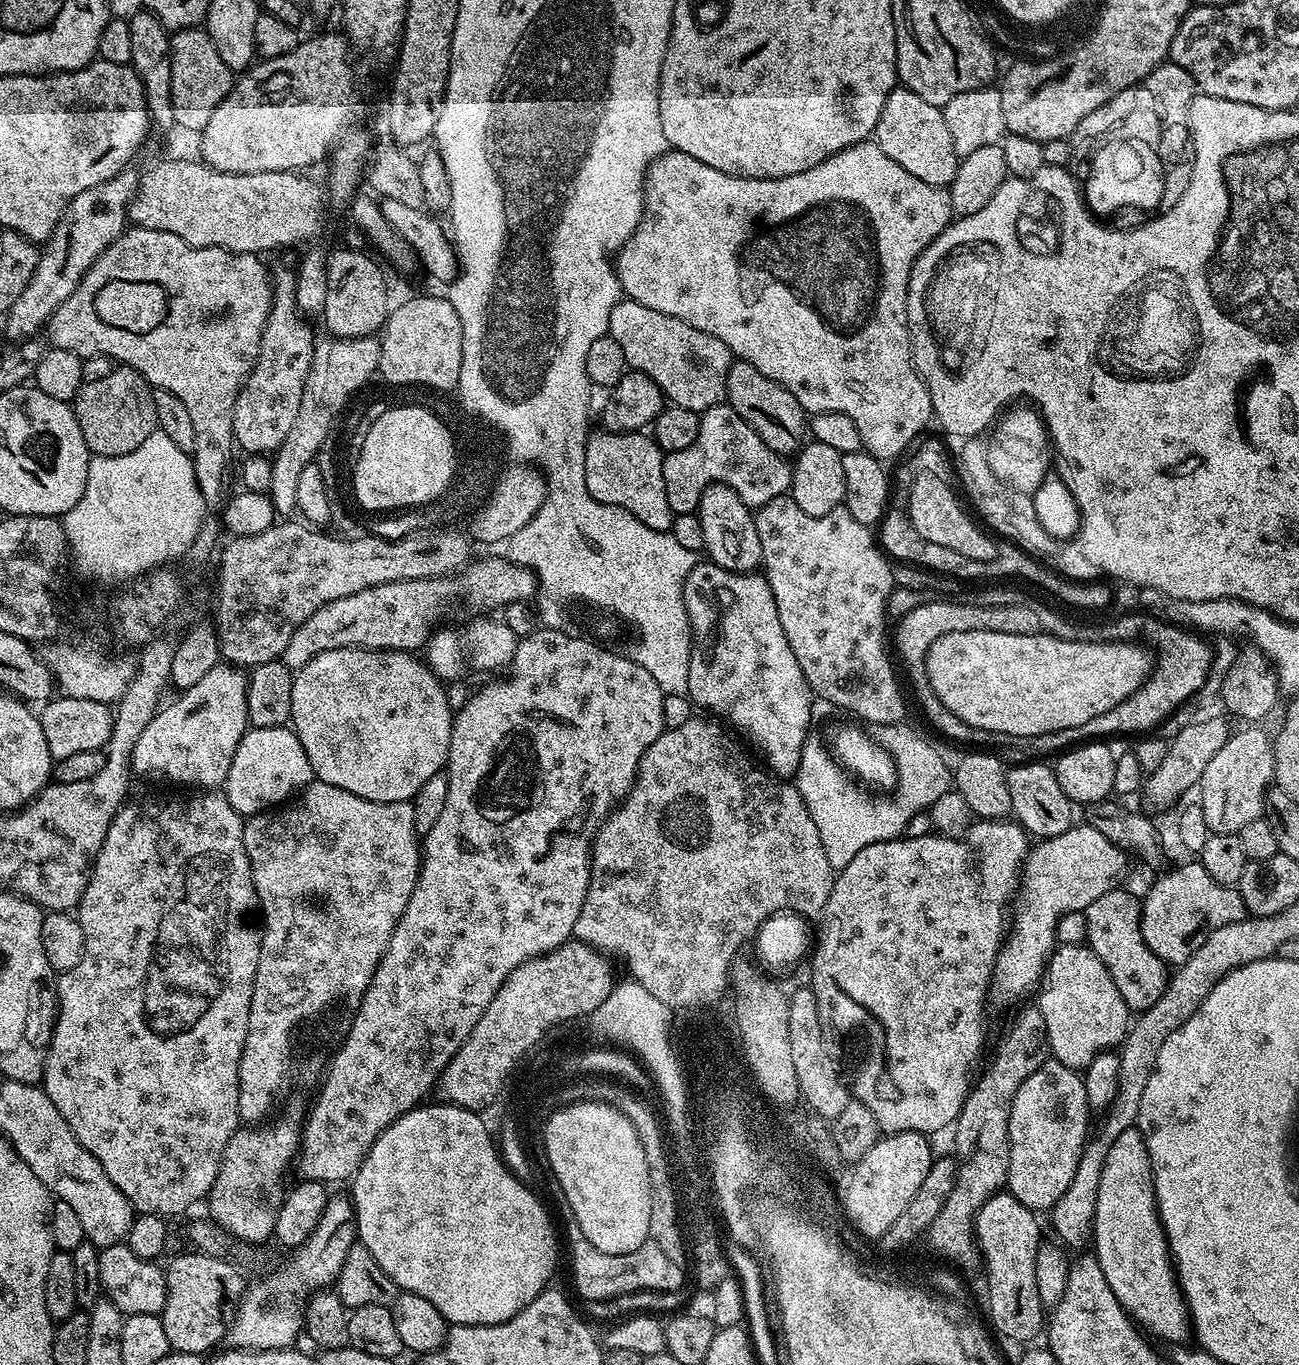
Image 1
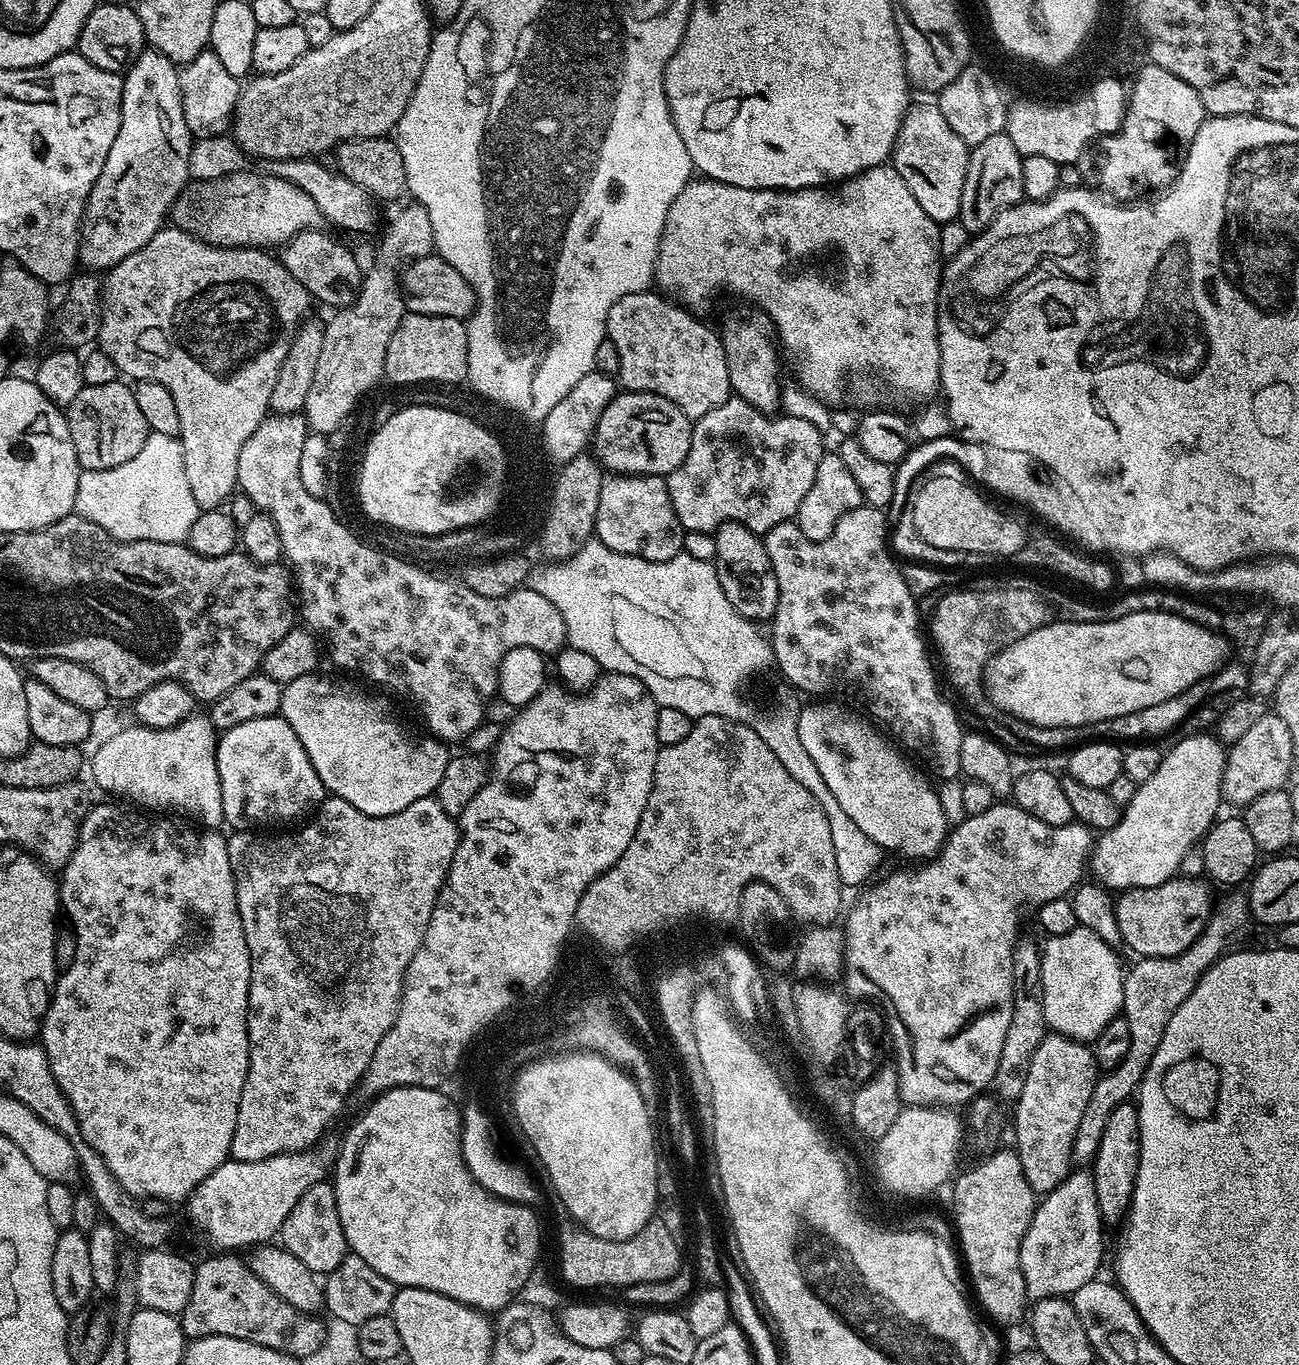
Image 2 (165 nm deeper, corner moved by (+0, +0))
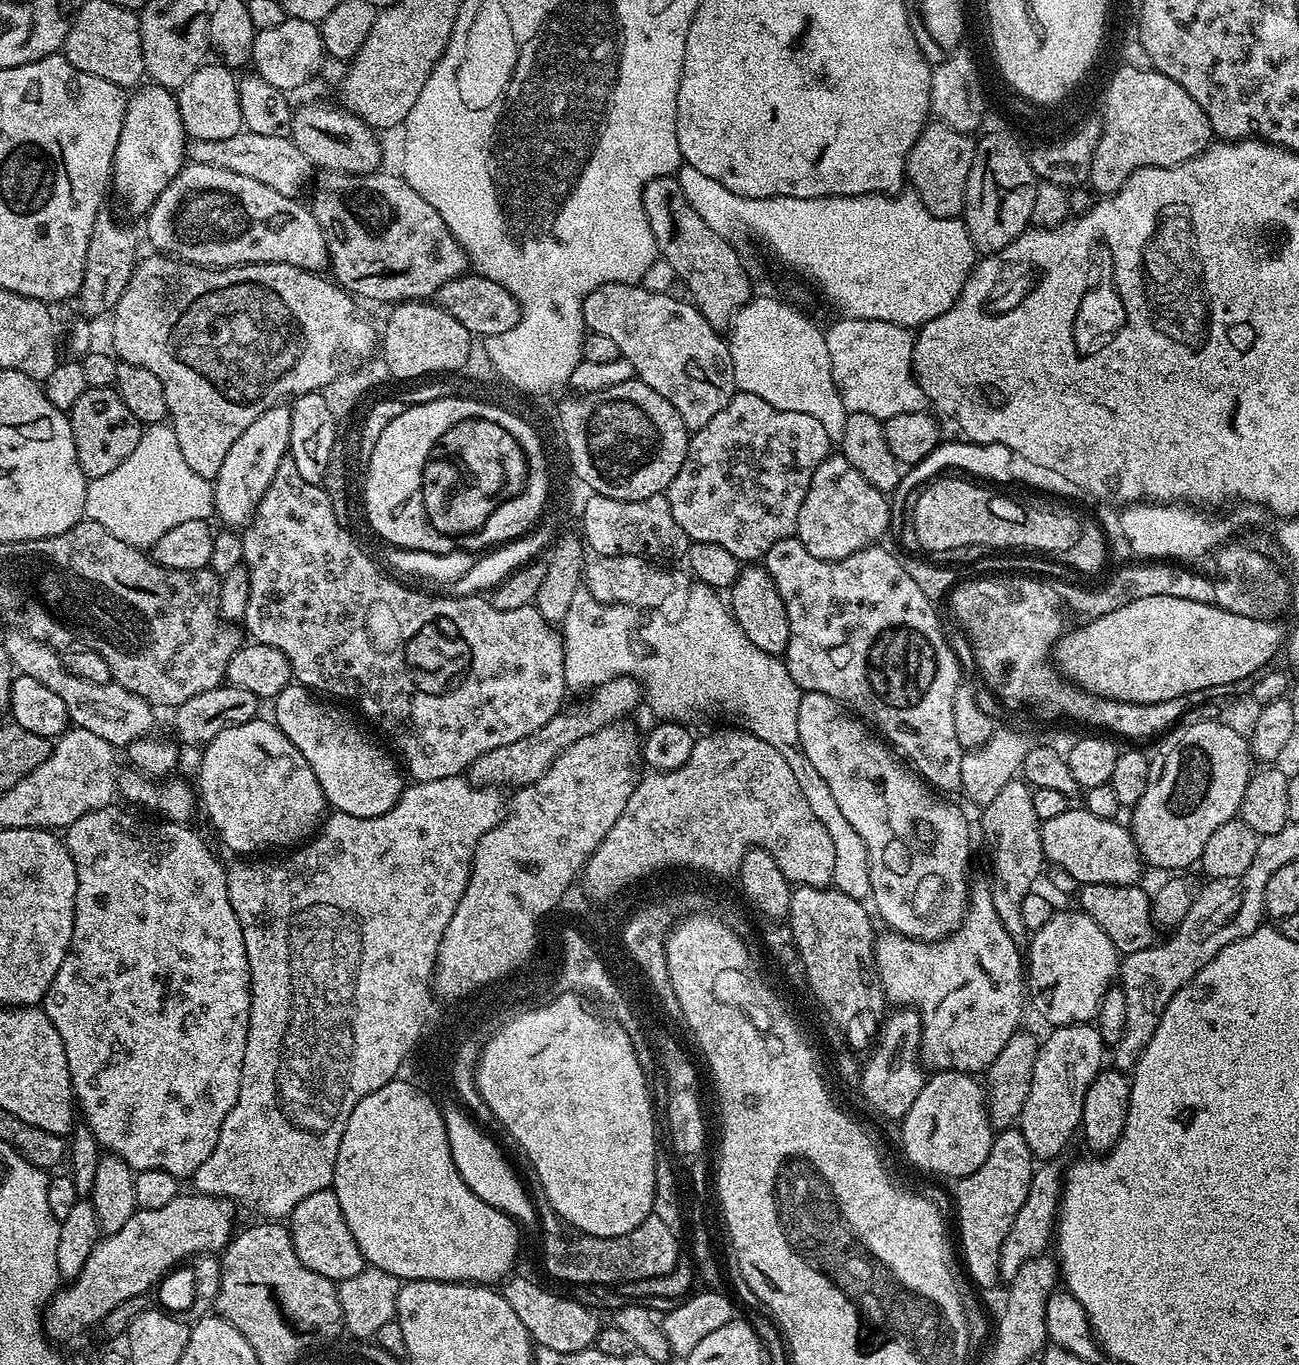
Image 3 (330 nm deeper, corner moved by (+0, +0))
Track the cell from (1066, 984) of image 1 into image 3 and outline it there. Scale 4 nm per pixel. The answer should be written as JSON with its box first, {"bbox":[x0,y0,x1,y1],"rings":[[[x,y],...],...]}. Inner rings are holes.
{"bbox":[1026,910,1118,1026],"rings":[[[1081,910],[1053,911],[1050,922],[1031,933],[1027,948],[1026,992],[1037,1014],[1052,1026],[1095,1021],[1103,996],[1117,979],[1118,953],[1094,918]]]}

